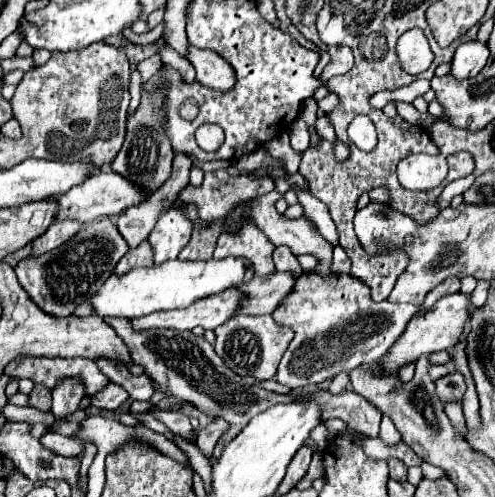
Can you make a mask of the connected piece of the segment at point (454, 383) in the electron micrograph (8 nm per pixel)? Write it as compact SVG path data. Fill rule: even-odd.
M453 371L449 375L443 375L435 381L435 389L437 389L437 397L441 399L441 403L461 403L463 401L463 393L465 393L465 377L459 371Z

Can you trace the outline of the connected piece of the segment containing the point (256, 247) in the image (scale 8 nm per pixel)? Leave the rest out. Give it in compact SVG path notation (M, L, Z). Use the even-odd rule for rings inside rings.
M245 219L237 233L223 233L217 239L213 257L223 259L227 255L247 255L255 263L257 275L269 275L275 271L271 253L273 245L269 237L251 219Z

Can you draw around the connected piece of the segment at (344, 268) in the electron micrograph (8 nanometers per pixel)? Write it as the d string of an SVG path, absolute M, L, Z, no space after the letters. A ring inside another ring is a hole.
M337 245L337 247L333 249L333 271L335 271L337 275L347 275L347 273L351 273L351 259L349 259L349 255L345 253L345 249L343 249L341 245Z

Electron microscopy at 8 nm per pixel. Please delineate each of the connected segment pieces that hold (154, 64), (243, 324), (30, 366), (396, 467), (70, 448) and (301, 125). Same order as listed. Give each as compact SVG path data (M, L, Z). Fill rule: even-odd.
M155 53L153 57L149 57L149 59L141 61L137 65L137 68L141 73L142 80L147 81L147 79L150 79L153 76L153 73L157 71L157 67L159 67L159 65L161 65L161 59L159 59L159 53Z
M235 315L235 319L229 319L227 323L223 323L223 327L217 327L215 335L215 351L221 355L227 367L231 367L231 371L235 371L237 375L255 377L261 381L271 379L275 375L279 359L283 357L293 339L293 331L275 325L271 315Z
M21 357L15 359L5 375L19 379L33 379L49 391L63 379L79 379L85 383L85 397L93 397L109 385L109 379L95 367L93 359L47 359L47 357Z
M389 459L387 467L389 467L391 479L407 479L407 467L403 463L399 463L399 459Z
M45 433L39 439L47 449L51 449L53 453L59 453L63 457L75 457L83 453L83 443L75 443L75 439L67 439L63 435L55 435L55 433Z
M299 117L291 125L291 147L297 151L305 151L309 147L309 133L307 133L307 125L305 125L303 117Z

